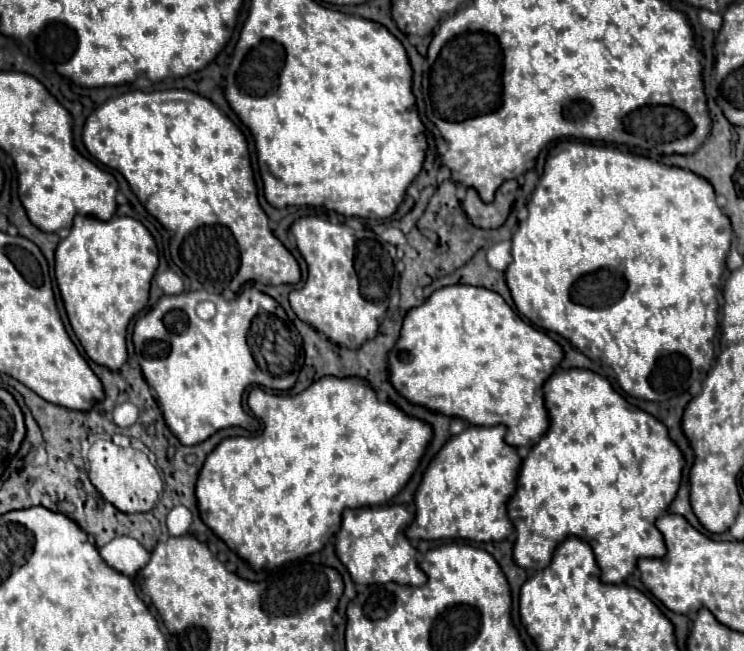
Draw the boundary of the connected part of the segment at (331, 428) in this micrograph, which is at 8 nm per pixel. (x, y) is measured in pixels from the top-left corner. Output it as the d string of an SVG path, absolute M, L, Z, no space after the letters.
M323 377L319 381L315 381L309 389L305 389L303 393L295 395L295 397L281 397L281 395L273 395L273 393L265 393L259 387L253 387L249 393L249 399L253 401L253 413L257 417L263 417L265 423L265 431L261 437L253 437L253 439L223 439L205 459L199 477L197 477L197 485L195 485L195 497L197 497L197 509L199 515L203 519L203 523L219 537L223 539L229 549L249 563L249 567L255 573L261 571L269 571L275 569L287 561L297 561L299 557L307 557L315 551L321 551L323 545L339 531L339 523L341 523L341 513L343 509L361 509L361 507L377 507L377 505L385 505L391 497L395 497L405 483L409 481L409 477L413 475L413 471L419 465L419 459L425 453L425 447L431 439L431 427L407 417L405 413L401 413L397 407L393 407L391 403L379 403L375 391L367 385L367 381L355 381L355 379L335 379L335 377Z

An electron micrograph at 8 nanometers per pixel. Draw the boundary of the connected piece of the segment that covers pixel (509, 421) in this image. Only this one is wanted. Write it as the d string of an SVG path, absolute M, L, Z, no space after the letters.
M449 285L443 289L437 289L435 293L431 293L431 297L419 305L407 311L405 319L403 319L403 327L399 333L399 341L395 343L395 347L389 351L387 355L387 373L389 373L389 383L395 387L395 391L399 395L403 395L405 399L409 399L409 403L415 405L423 405L435 413L447 415L447 417L457 417L461 421L467 421L469 425L505 425L507 427L507 437L505 443L511 447L533 447L535 441L539 441L539 437L545 433L547 429L547 411L543 409L543 383L545 379L551 375L551 371L555 369L555 365L559 365L559 361L563 359L563 351L561 347L541 329L535 329L533 325L529 325L525 319L521 319L505 301L501 295L497 295L495 291L483 289L483 287L473 287L473 285Z

